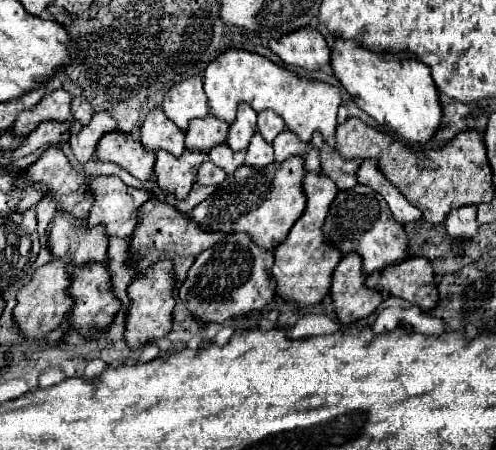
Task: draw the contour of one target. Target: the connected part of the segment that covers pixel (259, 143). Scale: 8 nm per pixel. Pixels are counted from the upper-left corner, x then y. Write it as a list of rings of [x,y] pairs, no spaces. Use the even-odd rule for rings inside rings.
[[[259,133],[251,137],[251,143],[247,147],[245,165],[249,167],[267,167],[273,161],[273,145],[267,145]]]

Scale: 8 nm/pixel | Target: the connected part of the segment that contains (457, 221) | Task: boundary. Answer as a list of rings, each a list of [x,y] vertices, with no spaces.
[[[467,205],[467,207],[459,207],[453,209],[445,221],[445,229],[451,237],[461,237],[461,239],[471,239],[479,225],[477,225],[477,207],[475,205]]]

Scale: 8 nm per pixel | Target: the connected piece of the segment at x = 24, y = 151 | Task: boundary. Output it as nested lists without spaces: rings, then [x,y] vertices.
[[[43,121],[43,125],[39,125],[33,133],[29,133],[21,141],[21,145],[11,155],[11,161],[17,161],[17,159],[21,159],[25,155],[31,155],[37,149],[49,147],[51,143],[57,143],[57,145],[65,143],[69,139],[69,127],[71,127],[69,121],[67,123],[55,123],[55,121],[45,123]]]

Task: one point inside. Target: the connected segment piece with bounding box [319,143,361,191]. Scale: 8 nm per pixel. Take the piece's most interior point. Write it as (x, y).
(343, 172)

